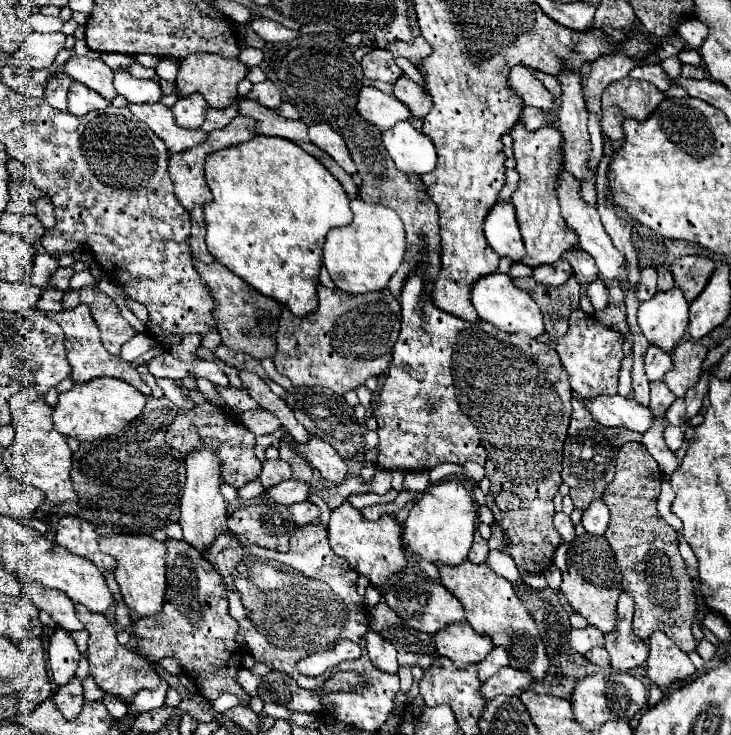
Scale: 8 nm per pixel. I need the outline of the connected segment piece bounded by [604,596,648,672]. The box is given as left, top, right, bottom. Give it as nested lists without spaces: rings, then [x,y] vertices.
[[[624,596],[624,632],[616,630],[606,634],[604,648],[610,654],[610,666],[618,672],[644,666],[648,658],[648,646],[642,640],[638,640],[632,632],[632,612],[634,612],[634,602],[630,600],[630,596]]]

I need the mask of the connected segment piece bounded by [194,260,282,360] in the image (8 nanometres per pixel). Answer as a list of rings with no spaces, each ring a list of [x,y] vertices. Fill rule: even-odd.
[[[194,260],[196,270],[204,278],[204,282],[210,286],[212,298],[216,302],[214,318],[216,326],[222,338],[222,344],[232,348],[234,352],[244,352],[250,354],[256,360],[264,358],[274,358],[276,354],[276,332],[278,332],[278,318],[280,318],[280,304],[272,298],[262,296],[254,288],[250,288],[242,278],[238,278],[234,272],[230,272],[224,264],[214,260],[214,264],[202,264]],[[248,328],[250,334],[244,336],[240,330]]]

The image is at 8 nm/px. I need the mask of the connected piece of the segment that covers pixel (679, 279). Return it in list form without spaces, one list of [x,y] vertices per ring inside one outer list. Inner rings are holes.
[[[682,256],[670,266],[674,282],[688,302],[692,302],[704,290],[714,270],[714,260],[702,256]]]

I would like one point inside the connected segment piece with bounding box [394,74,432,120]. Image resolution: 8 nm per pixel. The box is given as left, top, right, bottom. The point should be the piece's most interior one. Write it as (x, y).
(413, 95)

